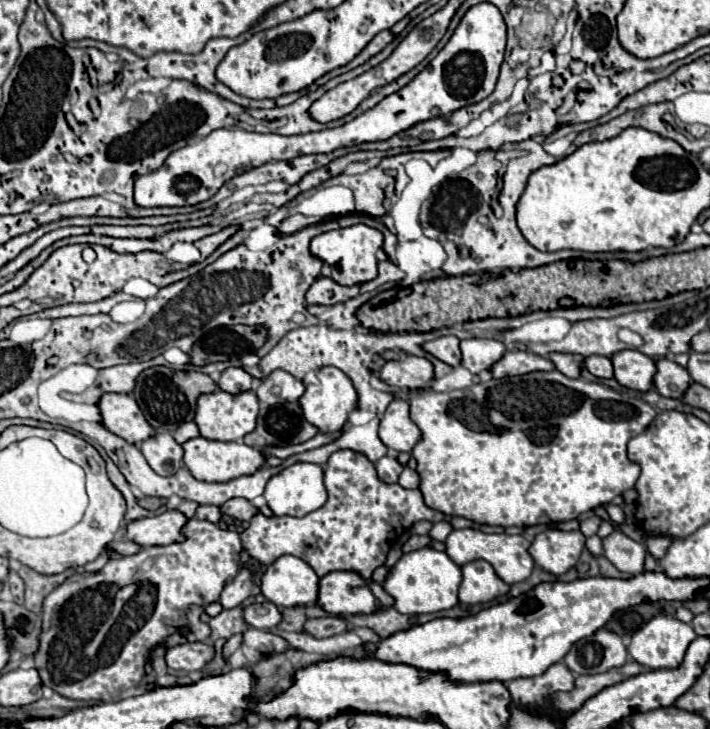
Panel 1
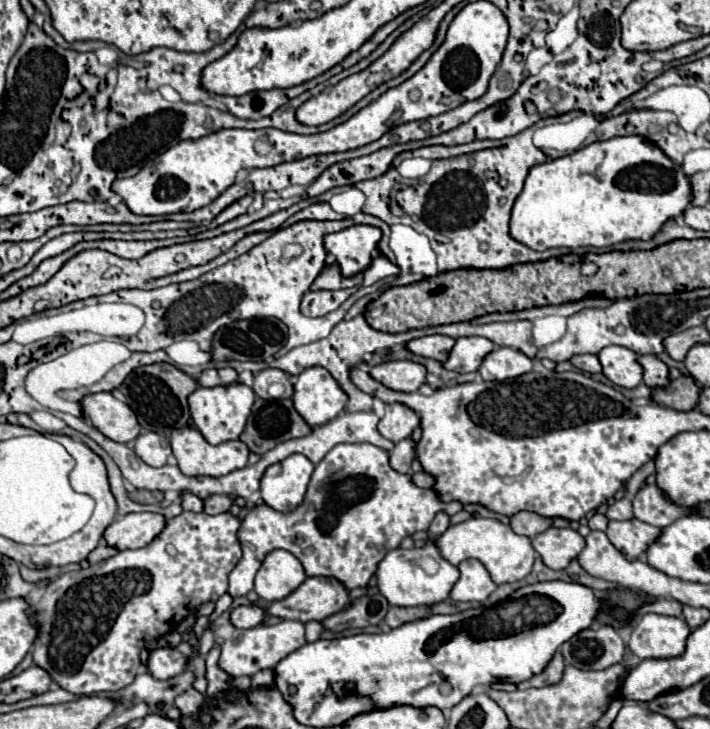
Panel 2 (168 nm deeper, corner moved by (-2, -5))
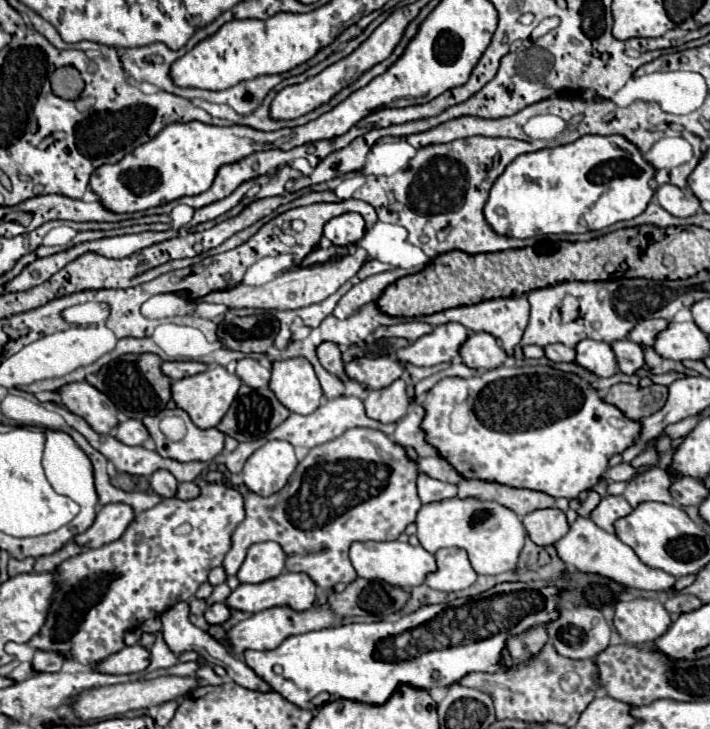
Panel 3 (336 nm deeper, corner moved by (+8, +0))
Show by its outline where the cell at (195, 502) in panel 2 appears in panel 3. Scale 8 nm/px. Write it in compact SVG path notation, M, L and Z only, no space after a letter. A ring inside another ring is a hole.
M155 471L151 475L151 487L157 495L171 499L177 495L177 479L169 471Z

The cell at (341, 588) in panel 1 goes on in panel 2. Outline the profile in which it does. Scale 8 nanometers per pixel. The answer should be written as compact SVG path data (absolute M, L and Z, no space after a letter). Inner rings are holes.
M307 578L301 586L297 586L289 596L277 602L261 604L261 600L253 602L261 606L267 614L297 622L309 620L325 620L327 616L343 610L349 604L347 588L331 578Z

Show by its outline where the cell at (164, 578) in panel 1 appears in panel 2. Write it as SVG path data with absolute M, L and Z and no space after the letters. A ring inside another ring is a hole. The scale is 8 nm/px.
M181 512L179 516L165 520L165 528L147 546L121 550L99 564L57 576L35 606L39 624L39 638L35 640L33 650L35 664L47 670L61 688L67 688L77 696L125 688L141 668L139 654L147 640L165 636L175 630L181 620L195 614L201 604L217 602L217 598L227 592L227 576L241 560L241 546L237 540L239 528L241 520L231 512L215 516L205 512Z

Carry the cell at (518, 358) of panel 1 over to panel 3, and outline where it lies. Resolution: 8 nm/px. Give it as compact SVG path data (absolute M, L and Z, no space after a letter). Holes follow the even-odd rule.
M471 333L461 347L461 359L467 367L477 371L489 371L501 367L507 359L505 349L489 333Z

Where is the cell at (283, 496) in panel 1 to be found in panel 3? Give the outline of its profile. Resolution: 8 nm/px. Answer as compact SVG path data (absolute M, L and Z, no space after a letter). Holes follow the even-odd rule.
M267 441L247 459L243 467L243 483L249 491L269 497L285 487L295 467L297 457L291 443Z

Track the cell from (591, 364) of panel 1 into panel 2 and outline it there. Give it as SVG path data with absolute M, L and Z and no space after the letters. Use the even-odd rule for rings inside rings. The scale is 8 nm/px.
M579 354L579 356L573 356L569 362L583 372L591 372L591 374L601 372L601 364L595 354Z

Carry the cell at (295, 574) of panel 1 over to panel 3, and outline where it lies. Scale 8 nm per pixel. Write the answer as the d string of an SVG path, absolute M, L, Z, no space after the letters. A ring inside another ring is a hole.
M255 543L249 547L247 557L237 573L237 579L241 583L263 583L269 581L285 571L285 553L283 549L273 543Z

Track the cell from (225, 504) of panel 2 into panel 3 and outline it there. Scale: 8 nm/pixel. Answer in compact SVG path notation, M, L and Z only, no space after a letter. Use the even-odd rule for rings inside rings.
M179 483L177 487L177 497L179 499L195 499L199 495L199 487L195 483Z

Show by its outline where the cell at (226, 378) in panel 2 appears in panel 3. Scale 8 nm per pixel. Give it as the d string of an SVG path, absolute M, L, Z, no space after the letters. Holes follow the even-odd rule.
M167 361L167 363L163 363L161 369L167 377L177 381L177 379L185 379L185 377L191 377L191 375L205 371L207 365L199 363L199 361L171 361L171 363Z

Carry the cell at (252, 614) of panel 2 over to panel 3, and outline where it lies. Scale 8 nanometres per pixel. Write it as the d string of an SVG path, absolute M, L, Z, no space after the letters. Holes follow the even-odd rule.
M215 603L215 605L211 605L209 609L207 609L207 613L205 613L205 619L207 619L207 623L211 623L211 625L223 625L227 619L231 617L231 609L229 607L225 607L225 603Z

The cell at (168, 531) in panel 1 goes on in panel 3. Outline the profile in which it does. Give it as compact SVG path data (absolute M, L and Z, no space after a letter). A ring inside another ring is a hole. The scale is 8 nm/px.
M125 503L105 505L97 513L95 523L85 533L77 535L75 541L81 547L103 547L105 543L117 541L133 519L135 519L135 511Z

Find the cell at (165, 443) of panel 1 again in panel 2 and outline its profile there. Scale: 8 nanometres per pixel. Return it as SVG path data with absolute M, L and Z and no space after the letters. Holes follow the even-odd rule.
M145 432L135 438L135 454L149 466L163 466L171 456L171 446L163 434Z

